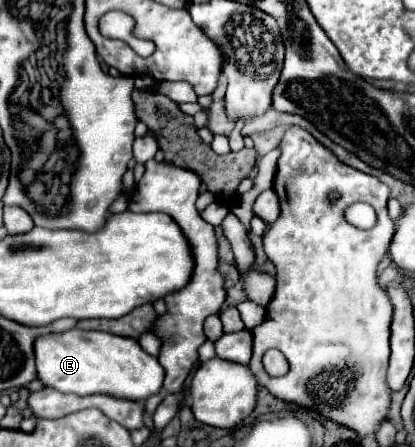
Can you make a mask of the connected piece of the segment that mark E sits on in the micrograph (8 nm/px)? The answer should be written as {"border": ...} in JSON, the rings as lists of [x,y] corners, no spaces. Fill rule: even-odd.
{"border":[[[72,328],[62,334],[46,334],[36,338],[36,370],[44,386],[64,394],[108,394],[114,398],[142,402],[162,390],[164,368],[154,356],[144,352],[134,338],[124,338],[100,330]]]}

